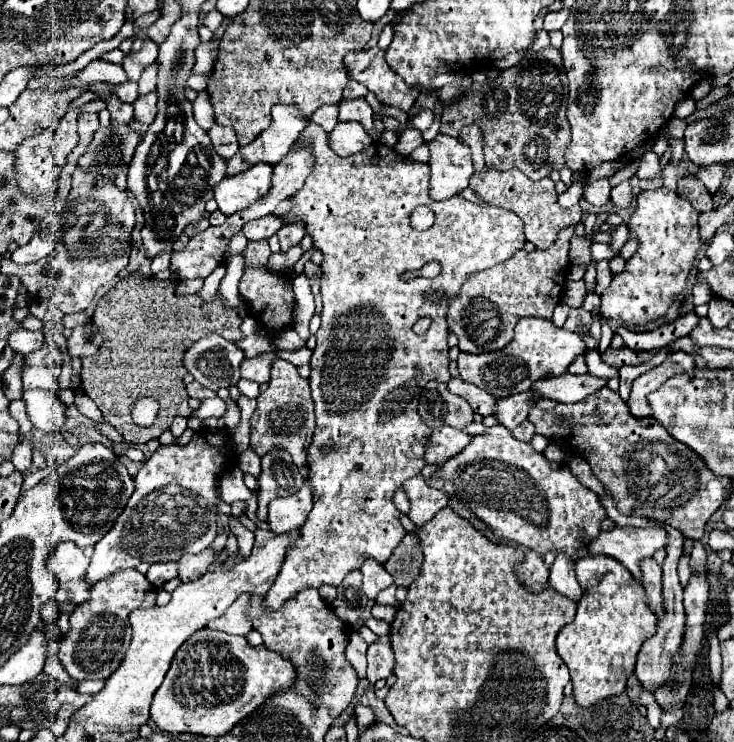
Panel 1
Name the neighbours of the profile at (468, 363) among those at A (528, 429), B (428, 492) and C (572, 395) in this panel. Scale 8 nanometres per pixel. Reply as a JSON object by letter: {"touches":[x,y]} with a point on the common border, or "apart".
{"A":"apart","B":"apart","C":{"touches":[545,377]}}

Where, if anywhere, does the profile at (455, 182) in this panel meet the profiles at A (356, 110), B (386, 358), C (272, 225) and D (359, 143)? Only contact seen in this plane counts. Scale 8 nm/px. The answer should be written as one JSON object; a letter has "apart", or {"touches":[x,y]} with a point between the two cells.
{"A":"apart","B":{"touches":[428,188]},"C":"apart","D":"apart"}

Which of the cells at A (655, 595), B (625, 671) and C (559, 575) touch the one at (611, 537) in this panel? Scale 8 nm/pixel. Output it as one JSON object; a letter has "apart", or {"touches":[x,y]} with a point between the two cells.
{"A":{"touches":[640,568]},"B":{"touches":[619,562]},"C":"apart"}

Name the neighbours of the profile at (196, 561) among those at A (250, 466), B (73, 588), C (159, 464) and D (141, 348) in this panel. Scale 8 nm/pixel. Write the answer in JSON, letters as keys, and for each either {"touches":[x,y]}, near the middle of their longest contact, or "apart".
{"A":"apart","B":"apart","C":{"touches":[201,551]},"D":"apart"}

